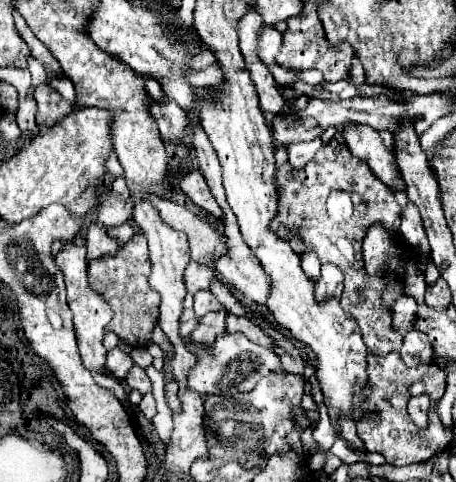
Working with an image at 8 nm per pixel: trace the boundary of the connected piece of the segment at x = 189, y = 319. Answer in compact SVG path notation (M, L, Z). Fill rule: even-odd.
M183 310L181 318L179 318L179 336L187 340L191 336L191 332L195 330L195 326L197 326L197 320L193 318L193 310Z

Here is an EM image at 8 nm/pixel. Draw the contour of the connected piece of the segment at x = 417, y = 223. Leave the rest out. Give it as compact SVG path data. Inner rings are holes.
M405 206L403 220L401 220L401 234L413 248L429 254L429 242L425 238L425 228L421 226L421 218L413 206Z

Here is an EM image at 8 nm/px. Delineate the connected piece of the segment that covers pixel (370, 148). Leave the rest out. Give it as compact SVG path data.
M345 126L345 144L349 152L373 170L373 174L389 186L393 192L405 192L405 182L401 180L401 174L395 166L393 154L385 148L383 140L379 138L379 132L371 126Z

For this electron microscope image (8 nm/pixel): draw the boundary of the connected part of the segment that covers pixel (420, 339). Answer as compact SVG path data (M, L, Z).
M411 332L403 338L403 346L401 346L401 358L405 360L405 364L409 368L415 368L419 364L431 364L431 344L427 340L427 336L419 334L419 332Z

